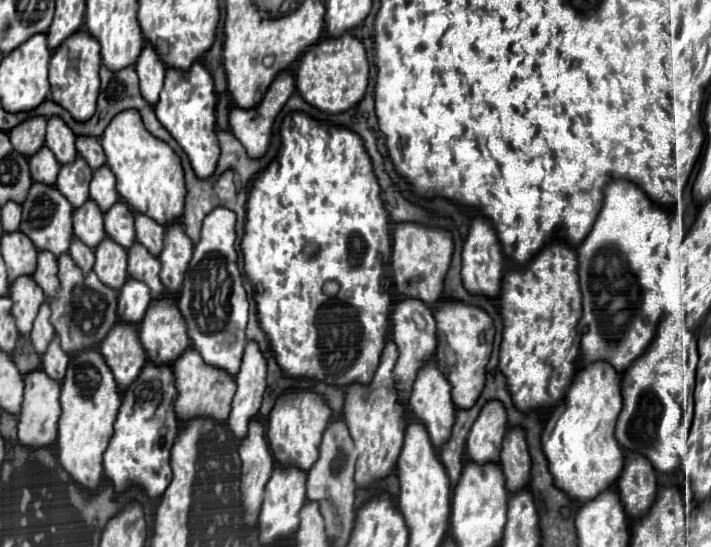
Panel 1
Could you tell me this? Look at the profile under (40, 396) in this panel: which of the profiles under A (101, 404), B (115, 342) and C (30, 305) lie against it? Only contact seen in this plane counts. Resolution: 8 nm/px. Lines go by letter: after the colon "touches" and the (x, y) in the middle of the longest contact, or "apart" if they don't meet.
A: touches (60, 413)
B: apart
C: apart

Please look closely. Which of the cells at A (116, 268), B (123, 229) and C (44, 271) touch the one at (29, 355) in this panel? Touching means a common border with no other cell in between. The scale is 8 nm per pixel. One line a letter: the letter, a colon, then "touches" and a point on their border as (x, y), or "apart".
A: apart
B: apart
C: apart

